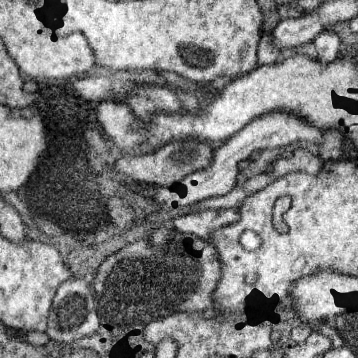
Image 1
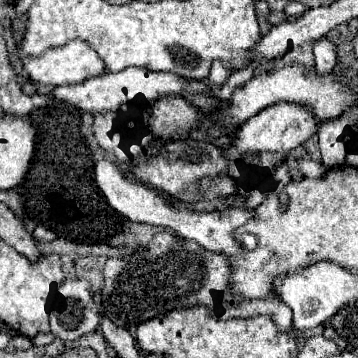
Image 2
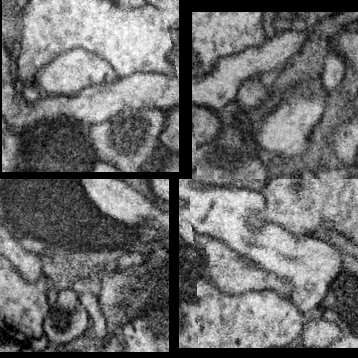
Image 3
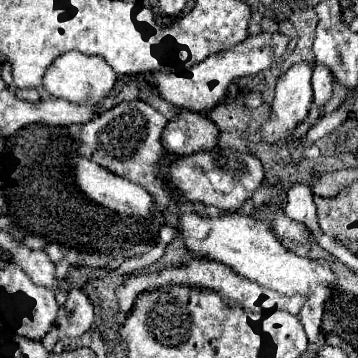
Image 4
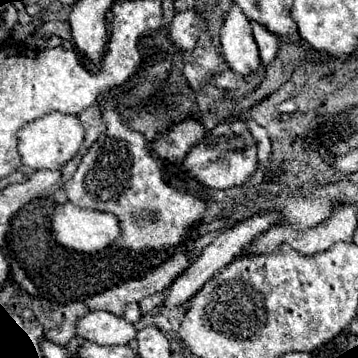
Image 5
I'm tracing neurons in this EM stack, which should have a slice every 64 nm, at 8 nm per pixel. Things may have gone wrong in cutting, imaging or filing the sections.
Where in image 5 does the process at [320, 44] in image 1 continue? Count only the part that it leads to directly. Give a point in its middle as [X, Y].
[267, 41]

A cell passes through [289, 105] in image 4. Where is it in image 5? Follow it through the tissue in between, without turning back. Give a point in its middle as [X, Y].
[241, 52]

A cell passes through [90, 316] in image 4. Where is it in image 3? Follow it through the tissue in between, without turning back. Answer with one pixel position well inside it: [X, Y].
[67, 320]

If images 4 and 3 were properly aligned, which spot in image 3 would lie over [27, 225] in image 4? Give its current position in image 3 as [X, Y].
[18, 229]

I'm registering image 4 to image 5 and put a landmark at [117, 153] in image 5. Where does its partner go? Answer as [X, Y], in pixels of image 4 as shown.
[137, 126]

